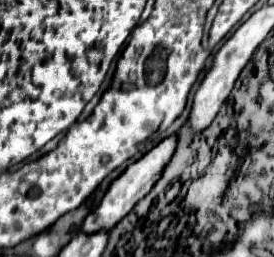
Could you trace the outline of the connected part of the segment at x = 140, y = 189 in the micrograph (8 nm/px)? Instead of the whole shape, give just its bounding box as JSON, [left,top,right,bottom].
[83,135,179,233]

